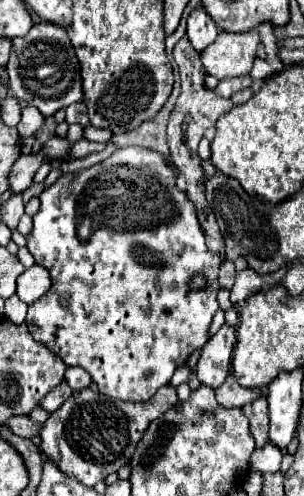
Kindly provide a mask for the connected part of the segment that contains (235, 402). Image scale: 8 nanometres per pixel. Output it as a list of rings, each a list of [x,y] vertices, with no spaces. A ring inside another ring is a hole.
[[[228,374],[224,384],[220,388],[216,388],[216,400],[218,400],[218,404],[222,404],[226,408],[240,408],[242,404],[258,398],[258,394],[262,394],[262,390],[250,390],[250,388],[240,386],[234,374]]]

